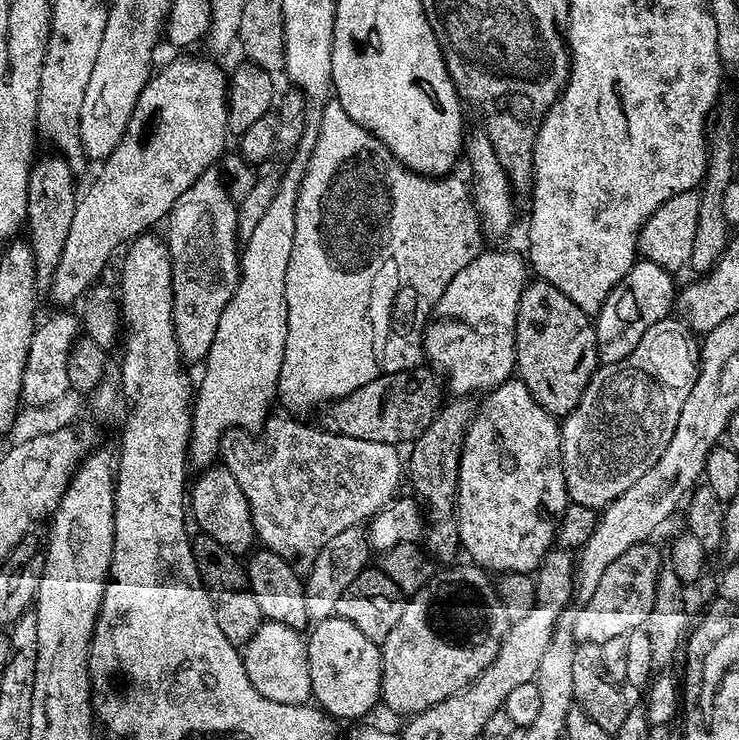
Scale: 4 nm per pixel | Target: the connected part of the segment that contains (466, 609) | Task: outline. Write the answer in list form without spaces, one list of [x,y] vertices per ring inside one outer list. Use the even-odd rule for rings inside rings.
[[[457,563],[455,566],[445,567],[431,577],[424,587],[407,597],[402,618],[394,625],[394,630],[386,634],[380,650],[382,662],[382,682],[380,683],[380,698],[383,707],[397,712],[403,718],[417,716],[442,702],[447,696],[452,696],[467,688],[472,681],[477,680],[494,662],[504,640],[504,634],[510,627],[506,610],[496,593],[494,580],[485,569],[471,563]]]

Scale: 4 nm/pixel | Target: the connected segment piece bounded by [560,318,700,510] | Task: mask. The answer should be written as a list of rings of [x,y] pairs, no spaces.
[[[669,318],[662,322],[654,322],[646,334],[642,334],[642,342],[634,346],[631,354],[623,362],[600,364],[593,372],[578,406],[563,417],[560,424],[560,450],[564,458],[564,481],[568,487],[568,499],[571,503],[603,510],[614,498],[618,498],[658,458],[662,458],[662,450],[674,438],[674,426],[678,426],[678,414],[694,390],[696,373],[700,363],[698,340],[692,328],[683,319]]]

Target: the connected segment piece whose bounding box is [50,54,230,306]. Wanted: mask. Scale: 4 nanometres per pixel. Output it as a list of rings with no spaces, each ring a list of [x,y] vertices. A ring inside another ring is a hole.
[[[184,54],[181,60],[170,61],[149,80],[134,106],[134,114],[118,146],[114,146],[114,150],[99,165],[100,173],[96,181],[85,192],[83,189],[74,210],[74,222],[70,222],[70,234],[62,250],[62,259],[58,262],[58,270],[54,270],[50,297],[56,306],[72,306],[80,295],[83,297],[99,281],[96,279],[103,274],[108,255],[115,248],[123,249],[137,236],[155,229],[152,227],[167,217],[178,198],[182,198],[182,194],[194,186],[196,179],[225,155],[224,143],[230,140],[229,81],[226,72],[224,74],[212,60],[199,60],[196,56],[188,55],[192,54]]]

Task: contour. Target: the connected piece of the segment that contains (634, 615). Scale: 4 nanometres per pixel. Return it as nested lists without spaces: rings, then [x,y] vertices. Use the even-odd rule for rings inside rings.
[[[648,542],[630,546],[626,554],[614,558],[614,562],[606,566],[606,574],[602,574],[602,582],[598,582],[598,590],[594,590],[590,602],[576,608],[574,634],[577,641],[602,645],[610,638],[627,636],[634,629],[647,625],[662,567],[660,552],[652,546]]]

